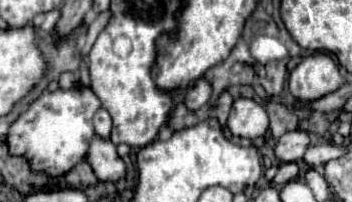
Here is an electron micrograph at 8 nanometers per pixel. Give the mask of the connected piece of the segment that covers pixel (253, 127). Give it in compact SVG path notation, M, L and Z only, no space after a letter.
M239 98L231 106L227 128L231 130L233 136L257 138L267 132L269 118L267 118L267 112L263 110L261 104L247 100L247 98Z

